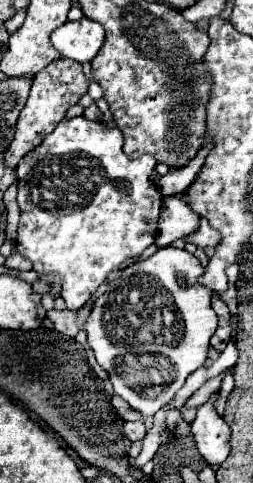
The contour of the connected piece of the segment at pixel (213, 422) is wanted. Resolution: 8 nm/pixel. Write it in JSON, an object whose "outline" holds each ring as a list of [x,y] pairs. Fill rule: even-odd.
{"outline":[[[218,395],[198,407],[198,415],[190,425],[196,447],[208,465],[222,465],[230,453],[230,427],[216,411]]]}

